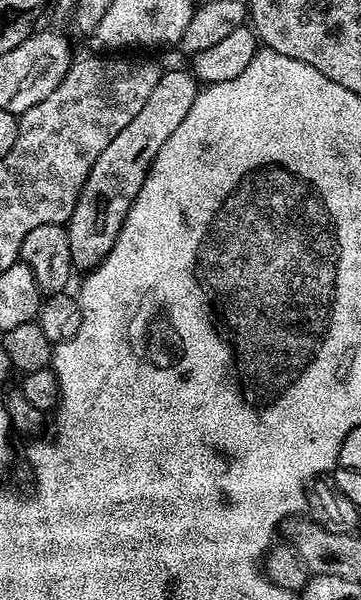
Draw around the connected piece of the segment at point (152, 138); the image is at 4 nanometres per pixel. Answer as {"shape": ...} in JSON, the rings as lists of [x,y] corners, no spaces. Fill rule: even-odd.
{"shape":[[[166,69],[160,73],[157,85],[145,100],[144,107],[109,142],[90,169],[81,196],[74,205],[70,220],[65,224],[71,262],[78,271],[95,269],[112,250],[121,228],[127,222],[131,202],[137,198],[157,152],[189,114],[199,84],[190,71],[183,70]]]}

